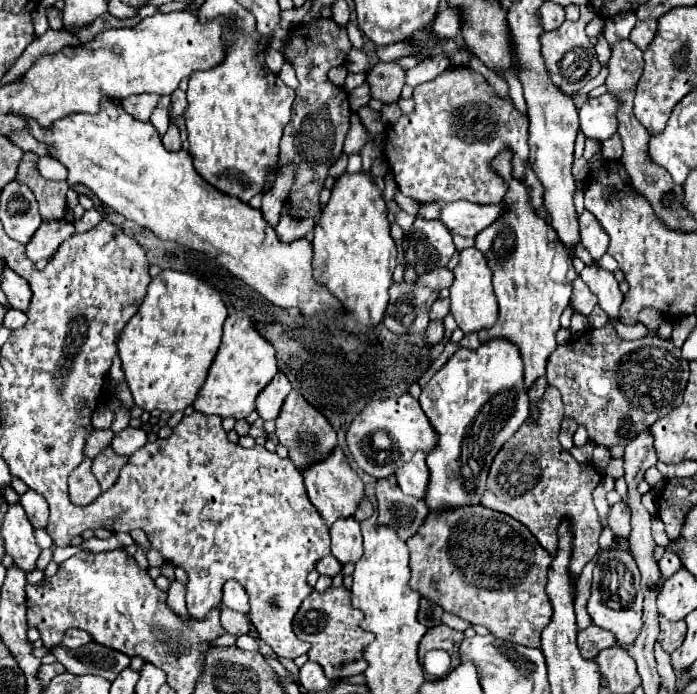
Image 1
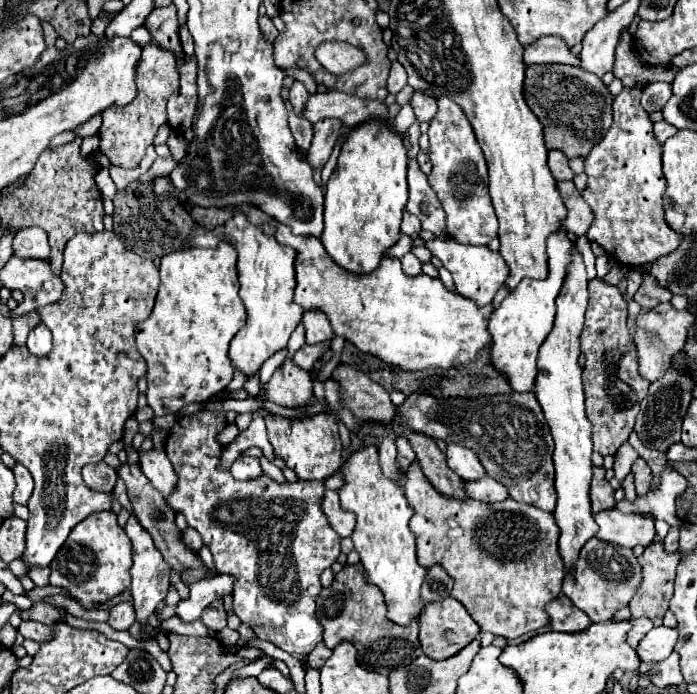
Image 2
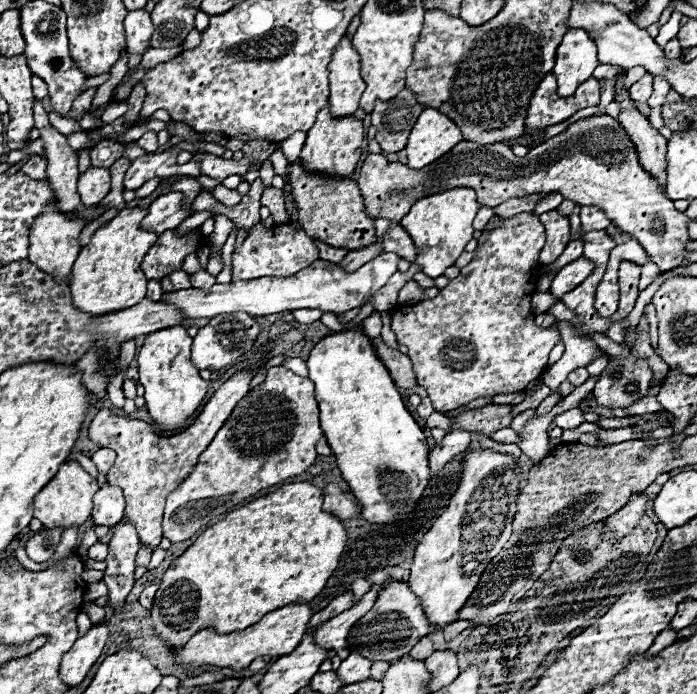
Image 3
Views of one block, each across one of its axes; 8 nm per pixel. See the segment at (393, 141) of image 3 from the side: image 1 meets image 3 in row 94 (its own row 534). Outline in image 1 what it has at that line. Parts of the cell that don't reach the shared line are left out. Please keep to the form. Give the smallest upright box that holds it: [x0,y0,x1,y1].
[376,476,428,538]

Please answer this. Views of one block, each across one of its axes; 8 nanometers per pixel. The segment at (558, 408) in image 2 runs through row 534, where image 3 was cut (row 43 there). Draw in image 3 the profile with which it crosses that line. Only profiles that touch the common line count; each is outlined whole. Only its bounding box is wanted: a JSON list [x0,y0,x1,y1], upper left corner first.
[552,28,598,94]

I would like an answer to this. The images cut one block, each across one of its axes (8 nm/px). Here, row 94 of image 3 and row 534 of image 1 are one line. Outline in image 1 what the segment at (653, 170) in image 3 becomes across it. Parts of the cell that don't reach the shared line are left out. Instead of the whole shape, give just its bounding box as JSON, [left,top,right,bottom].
[608,502,632,538]

